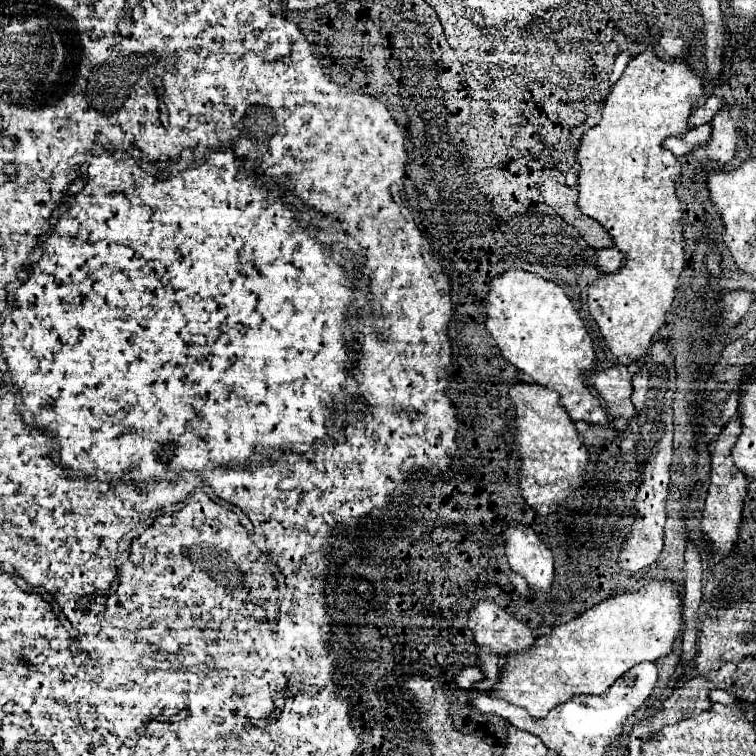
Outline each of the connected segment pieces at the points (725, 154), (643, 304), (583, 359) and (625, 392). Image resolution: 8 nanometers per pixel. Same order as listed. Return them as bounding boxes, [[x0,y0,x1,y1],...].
[[693,105,737,163],[577,45,707,359],[487,269,609,427],[589,365,635,431]]

